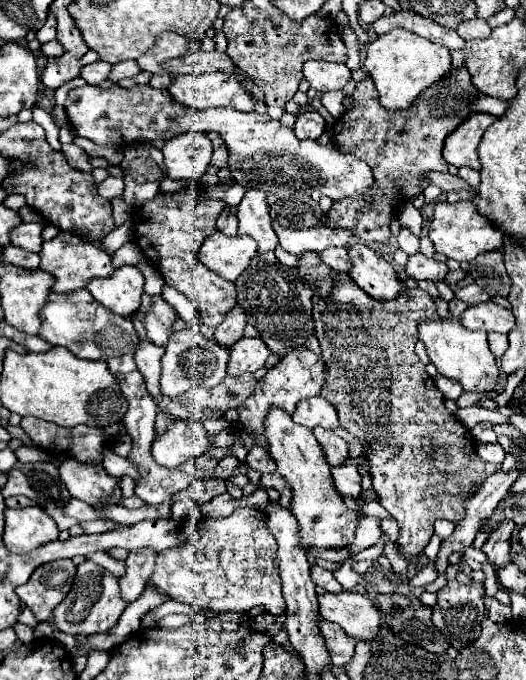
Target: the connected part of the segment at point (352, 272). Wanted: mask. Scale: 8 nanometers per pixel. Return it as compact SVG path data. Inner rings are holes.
M355 243L353 247L349 247L349 261L351 261L351 269L349 269L349 277L373 299L395 299L399 295L399 289L403 289L403 285L399 283L399 279L395 277L395 269L379 255L375 253L371 247Z

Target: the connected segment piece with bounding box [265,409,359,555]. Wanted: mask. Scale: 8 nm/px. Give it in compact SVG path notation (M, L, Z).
M271 409L265 419L265 435L269 453L277 463L277 473L283 475L285 481L291 485L293 499L289 509L299 523L301 547L311 555L323 553L327 549L349 547L355 539L359 515L357 511L349 509L343 497L337 493L335 481L331 477L331 467L327 463L327 457L323 455L323 449L313 437L313 431L293 423L293 419L285 411Z

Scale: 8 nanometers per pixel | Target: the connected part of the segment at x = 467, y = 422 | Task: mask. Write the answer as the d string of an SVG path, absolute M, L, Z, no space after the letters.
M465 407L465 409L459 409L457 411L457 419L467 427L467 429L473 429L475 425L483 423L483 421L489 421L489 423L503 423L503 415L497 413L497 411L489 411L489 409L481 409L481 407Z

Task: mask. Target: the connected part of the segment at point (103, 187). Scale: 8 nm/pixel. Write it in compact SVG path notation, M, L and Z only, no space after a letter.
M107 177L105 181L101 181L97 185L99 195L108 201L115 198L115 195L121 195L124 191L124 180L123 177Z

